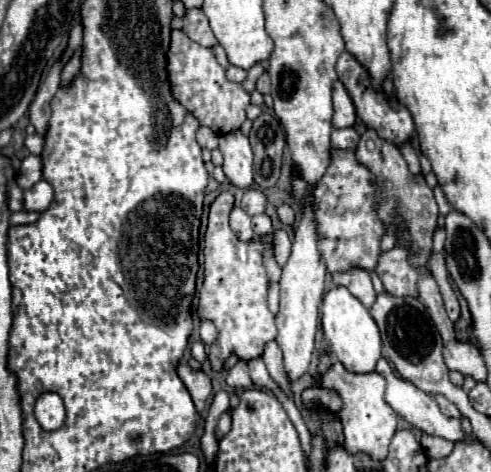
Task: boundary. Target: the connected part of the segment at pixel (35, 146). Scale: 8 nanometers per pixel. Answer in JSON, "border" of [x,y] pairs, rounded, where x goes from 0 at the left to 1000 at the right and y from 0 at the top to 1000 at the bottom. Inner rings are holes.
{"border":[[[79,284],[57,286],[49,294],[49,309],[63,326],[81,331],[88,320],[90,290]]]}

